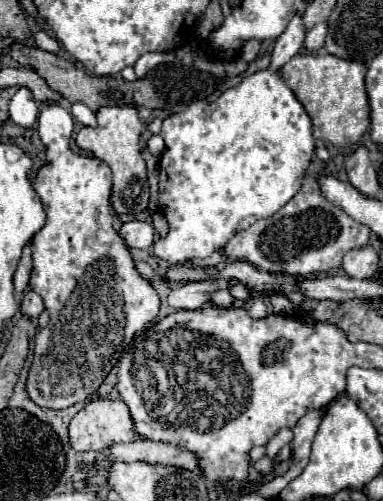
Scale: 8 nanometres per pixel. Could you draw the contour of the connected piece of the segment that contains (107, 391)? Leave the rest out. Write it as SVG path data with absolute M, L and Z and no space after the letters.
M116 368L108 374L108 378L104 380L104 384L98 388L98 392L96 392L92 398L108 398L108 400L116 400L116 398L118 398L118 392L114 390L114 384L116 384Z

